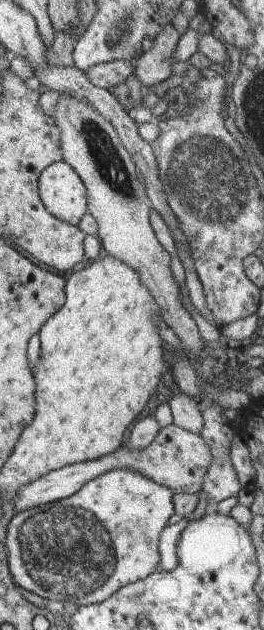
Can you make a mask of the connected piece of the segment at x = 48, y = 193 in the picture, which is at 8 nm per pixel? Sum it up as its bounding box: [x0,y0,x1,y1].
[38,160,87,226]

